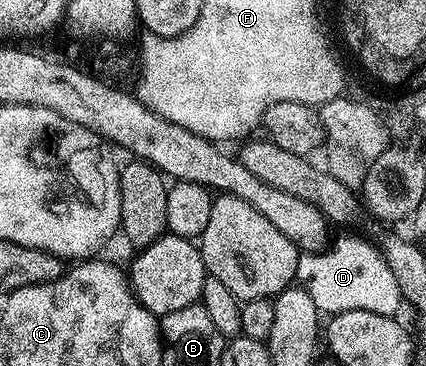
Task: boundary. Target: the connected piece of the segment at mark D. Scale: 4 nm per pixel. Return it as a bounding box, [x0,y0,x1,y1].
[296,238,403,316]

